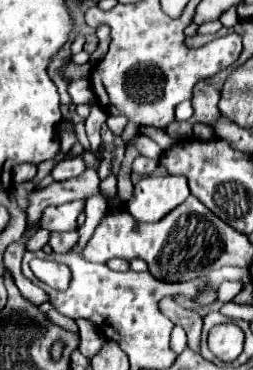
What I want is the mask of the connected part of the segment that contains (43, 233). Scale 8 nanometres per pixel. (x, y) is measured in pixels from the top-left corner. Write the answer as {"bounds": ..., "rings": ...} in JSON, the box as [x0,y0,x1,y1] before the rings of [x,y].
{"bounds":[28,230,50,250],"rings":[[[40,230],[32,240],[28,240],[28,250],[42,250],[48,244],[50,238],[50,230]]]}

